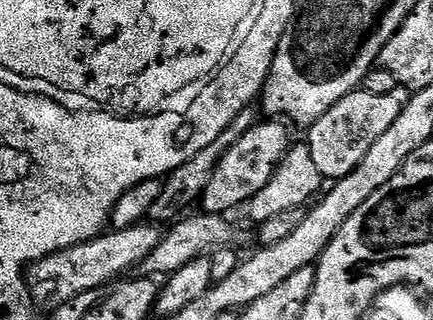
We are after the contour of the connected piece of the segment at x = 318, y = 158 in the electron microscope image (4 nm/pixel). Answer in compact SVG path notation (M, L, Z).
M362 89L350 91L329 109L329 113L325 113L311 126L306 132L305 142L324 180L341 180L351 175L357 165L361 165L365 153L369 153L369 149L377 145L377 140L389 129L389 125L397 121L404 105L404 100L399 98L398 94L382 95Z

